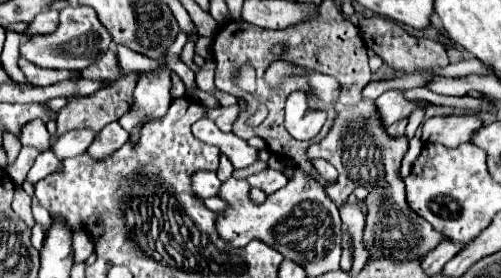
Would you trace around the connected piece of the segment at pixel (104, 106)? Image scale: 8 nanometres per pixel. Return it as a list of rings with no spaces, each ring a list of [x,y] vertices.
[[[109,50],[97,60],[97,64],[91,64],[89,68],[85,68],[81,72],[81,76],[101,80],[103,88],[99,88],[91,96],[85,96],[85,98],[81,98],[77,102],[67,104],[65,108],[61,108],[57,112],[57,136],[65,134],[65,132],[71,132],[71,130],[83,130],[83,128],[99,132],[105,124],[109,124],[113,120],[119,120],[119,116],[123,116],[131,106],[131,92],[133,92],[133,88],[137,84],[137,76],[141,76],[141,72],[129,72],[129,74],[121,72],[117,54],[113,50]]]

